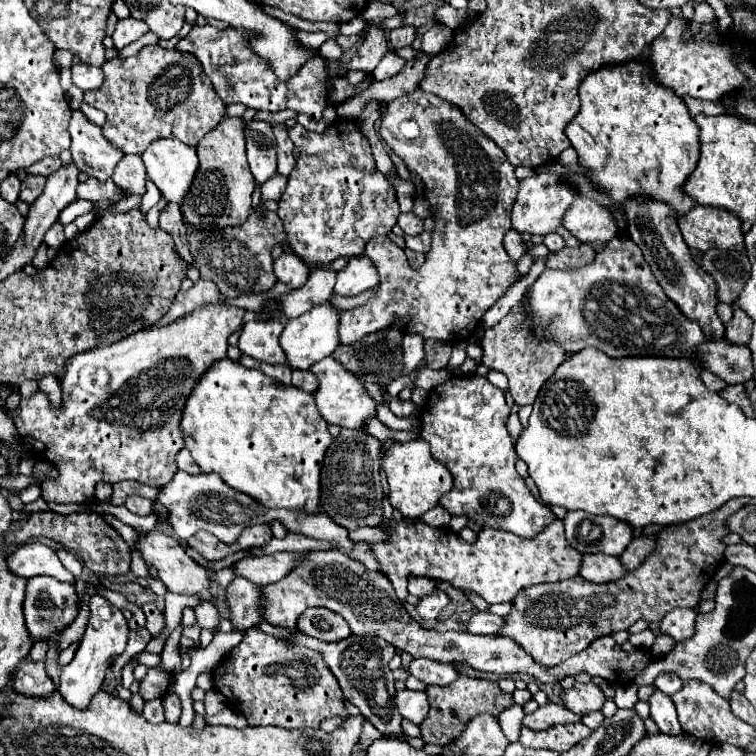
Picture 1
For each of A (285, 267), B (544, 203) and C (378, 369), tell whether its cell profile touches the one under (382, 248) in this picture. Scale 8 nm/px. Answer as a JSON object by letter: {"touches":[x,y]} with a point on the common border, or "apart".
{"A":"apart","B":{"touches":[513,205]},"C":{"touches":[374,332]}}

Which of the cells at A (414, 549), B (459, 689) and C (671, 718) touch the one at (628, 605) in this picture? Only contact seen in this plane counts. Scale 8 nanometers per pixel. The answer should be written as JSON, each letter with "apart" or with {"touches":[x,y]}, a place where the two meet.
{"A":{"touches":[541,583]},"B":"apart","C":"apart"}

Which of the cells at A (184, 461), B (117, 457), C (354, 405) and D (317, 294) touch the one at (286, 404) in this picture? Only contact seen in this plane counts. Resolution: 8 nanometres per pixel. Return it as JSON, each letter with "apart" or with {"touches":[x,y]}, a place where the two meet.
{"A":{"touches":[193,458]},"B":{"touches":[188,397]},"C":{"touches":[318,410]},"D":"apart"}

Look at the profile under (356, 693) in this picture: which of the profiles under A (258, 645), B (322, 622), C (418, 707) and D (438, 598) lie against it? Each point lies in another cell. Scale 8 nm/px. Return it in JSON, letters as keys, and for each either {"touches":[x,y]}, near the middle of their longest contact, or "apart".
{"A":{"touches":[324,661]},"B":{"touches":[323,640]},"C":{"touches":[397,706]},"D":"apart"}

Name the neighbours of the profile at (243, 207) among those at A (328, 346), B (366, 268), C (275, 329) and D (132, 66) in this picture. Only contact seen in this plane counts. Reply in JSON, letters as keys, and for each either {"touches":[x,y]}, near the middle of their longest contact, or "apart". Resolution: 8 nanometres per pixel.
{"A":"apart","B":"apart","C":"apart","D":{"touches":[209,131]}}

